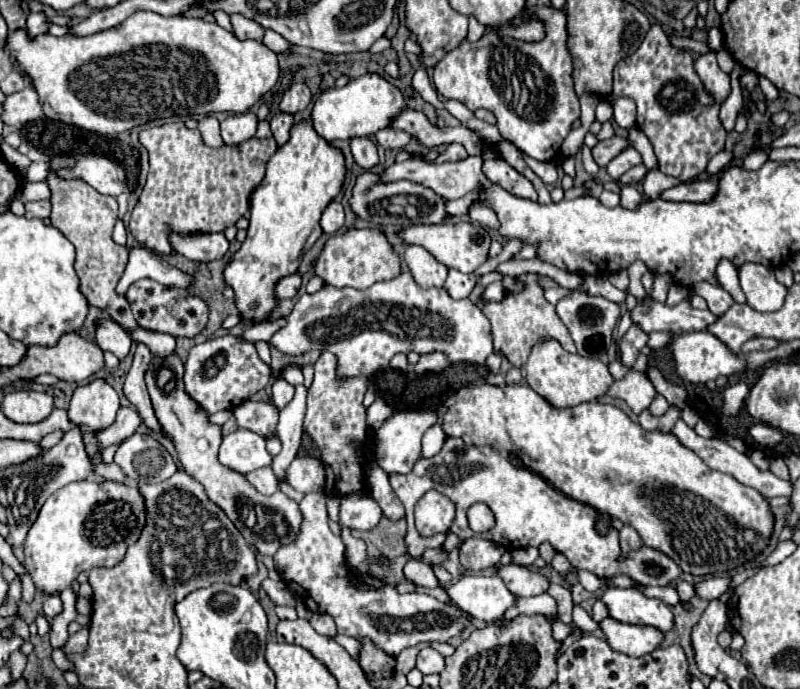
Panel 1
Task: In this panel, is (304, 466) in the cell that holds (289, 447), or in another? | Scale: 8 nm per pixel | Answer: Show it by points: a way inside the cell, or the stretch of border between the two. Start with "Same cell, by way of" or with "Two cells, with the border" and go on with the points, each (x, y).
Two cells, with the border (300, 454), (294, 459), (294, 461), (292, 461), (292, 464), (288, 467), (287, 480), (288, 483), (294, 489), (296, 489), (296, 491), (305, 494)

